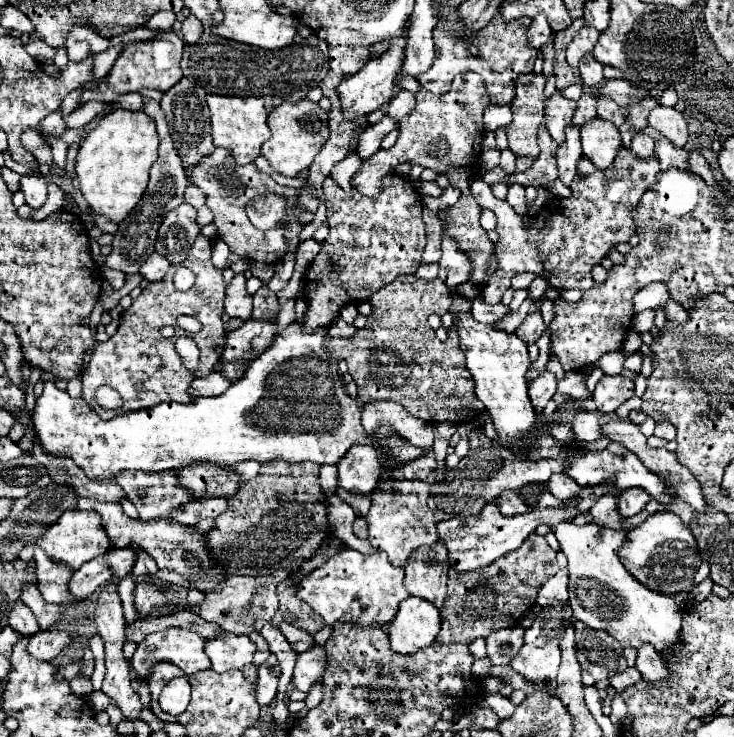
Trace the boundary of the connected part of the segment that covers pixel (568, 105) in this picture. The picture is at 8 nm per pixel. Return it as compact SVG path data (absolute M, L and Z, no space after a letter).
M556 90L548 100L546 100L546 124L548 124L548 130L556 124L564 130L564 124L570 122L572 114L576 110L576 102L574 100L568 100L562 96L560 90Z

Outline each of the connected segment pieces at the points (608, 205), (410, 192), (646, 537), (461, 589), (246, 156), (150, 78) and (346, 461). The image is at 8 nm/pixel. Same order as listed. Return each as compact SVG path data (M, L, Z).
M620 148L616 160L610 168L596 168L586 156L578 162L578 172L570 184L570 198L552 198L548 200L538 214L530 216L530 226L524 224L524 218L518 216L512 206L504 200L498 200L490 186L480 178L470 178L470 192L474 200L490 208L496 214L496 232L498 242L494 252L498 256L500 268L488 278L482 298L486 304L498 304L502 294L510 288L512 276L520 272L534 272L544 277L548 284L559 290L590 290L594 286L592 268L620 242L628 242L636 230L632 212L638 206L642 194L658 182L658 156L638 158L630 148Z
M394 172L386 174L382 184L382 192L376 198L358 194L354 188L348 196L330 176L324 178L330 236L304 278L304 292L308 298L306 332L330 326L348 302L363 302L364 297L369 298L398 276L414 274L418 270L426 246L420 194L408 178Z
M668 512L648 516L644 524L630 528L618 556L626 570L640 584L660 594L678 594L686 588L692 588L692 578L702 564L694 536L690 534L690 530L686 530L686 526L682 526L682 520L676 514Z
M532 534L518 550L504 554L490 566L474 572L448 574L448 594L440 608L442 630L436 638L438 644L470 644L474 638L488 638L490 632L518 626L522 614L536 604L536 596L544 582L558 572L556 552L548 546L544 536Z
M208 96L208 108L212 114L212 138L214 146L230 150L236 164L250 164L260 156L262 144L270 138L270 128L266 124L268 110L262 98L238 98L238 96Z
M160 32L156 38L148 42L134 42L126 44L122 52L118 54L112 70L104 80L94 84L92 88L84 90L80 96L80 104L86 104L90 100L96 102L112 102L120 94L126 92L138 92L144 88L156 88L156 90L170 90L176 82L182 80L182 70L180 70L180 60L184 52L184 40L176 36L174 32Z
M352 446L338 462L338 486L348 492L370 494L378 484L382 464L372 446Z

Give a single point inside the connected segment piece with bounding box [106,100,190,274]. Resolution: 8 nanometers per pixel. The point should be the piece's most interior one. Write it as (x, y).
(134, 240)

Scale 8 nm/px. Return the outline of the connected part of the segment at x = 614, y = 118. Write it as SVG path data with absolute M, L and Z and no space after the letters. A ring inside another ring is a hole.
M608 96L598 98L598 116L604 118L604 120L610 120L614 126L624 124L624 114L622 114L620 106Z

